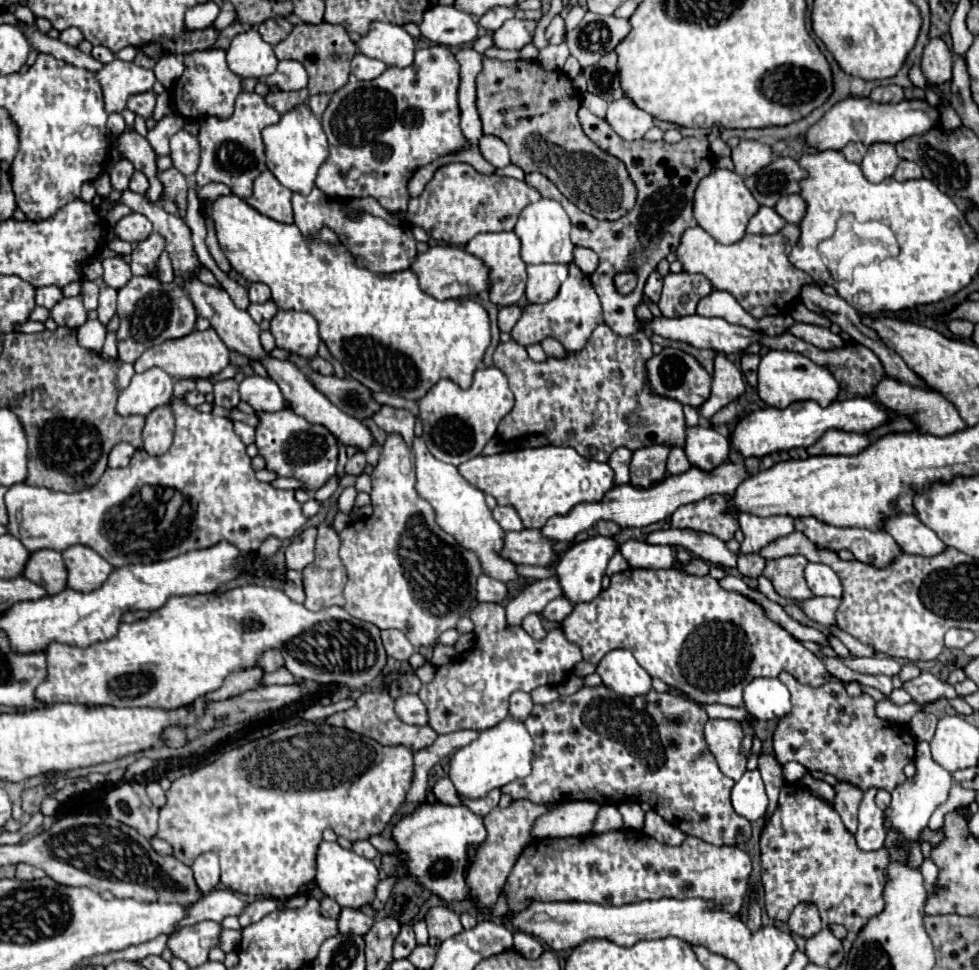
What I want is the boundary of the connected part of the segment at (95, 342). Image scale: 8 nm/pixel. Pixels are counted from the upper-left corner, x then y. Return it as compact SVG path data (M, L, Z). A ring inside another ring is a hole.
M88 320L84 326L78 328L76 338L82 348L88 348L92 352L100 352L104 346L106 328L102 324L98 324L98 320Z

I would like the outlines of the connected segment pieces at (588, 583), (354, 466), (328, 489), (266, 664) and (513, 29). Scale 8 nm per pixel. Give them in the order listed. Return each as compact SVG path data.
M598 534L590 536L588 540L582 540L576 546L572 546L560 558L560 566L556 566L556 574L558 574L558 584L562 588L562 596L566 600L570 600L572 604L592 602L602 590L602 578L604 578L608 560L614 556L614 552L616 552L616 542L612 538L598 536Z
M356 452L352 458L348 458L348 464L346 464L346 474L354 474L354 476L360 476L366 468L366 456L362 452Z
M334 475L324 486L322 486L322 488L318 489L314 493L314 498L320 503L329 500L329 498L338 488L339 481L339 478L336 475Z
M268 650L260 660L260 668L266 672L274 672L282 666L284 666L284 660L282 660L282 654L278 650Z
M506 20L506 24L502 24L494 34L494 46L502 48L502 50L522 50L526 44L530 44L532 40L532 32L536 28L536 22L530 20Z

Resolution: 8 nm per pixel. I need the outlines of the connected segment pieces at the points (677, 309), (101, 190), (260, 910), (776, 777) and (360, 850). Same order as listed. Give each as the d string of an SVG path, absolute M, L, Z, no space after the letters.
M668 274L664 276L664 290L658 308L666 318L680 318L696 314L696 304L702 296L712 292L712 284L704 274Z
M104 172L102 176L98 176L98 180L94 180L94 186L96 186L98 196L102 196L102 198L108 198L108 196L110 196L112 186L110 186L110 178L108 178L106 172Z
M256 898L248 904L248 908L240 914L240 926L246 928L254 922L258 922L262 916L266 916L268 912L272 910L278 910L278 908L284 908L286 904L284 902L278 902L274 898Z
M760 754L758 768L762 772L762 780L766 784L766 792L768 792L768 798L770 798L768 812L766 812L766 820L768 820L772 816L776 804L778 804L778 792L780 792L780 786L784 784L784 776L780 772L778 760L774 756L768 756L768 754Z
M360 840L360 842L354 842L352 844L352 850L358 854L358 856L364 856L364 858L370 858L374 860L378 856L378 850L368 842L368 840Z

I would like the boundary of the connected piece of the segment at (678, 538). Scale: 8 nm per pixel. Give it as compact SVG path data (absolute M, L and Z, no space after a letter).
M666 528L658 532L650 532L646 536L648 544L668 544L668 546L682 546L694 556L718 564L722 568L736 566L736 554L732 554L722 540L710 536L706 532L696 532L690 528Z

